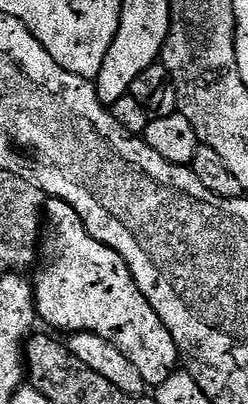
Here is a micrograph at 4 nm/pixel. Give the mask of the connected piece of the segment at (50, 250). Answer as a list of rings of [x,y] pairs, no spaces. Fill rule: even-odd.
[[[48,197],[44,203],[44,215],[42,218],[42,236],[38,246],[38,265],[40,274],[34,277],[34,288],[36,290],[36,312],[41,322],[45,321],[47,328],[52,331],[60,331],[56,329],[68,329],[69,334],[73,333],[93,333],[102,339],[106,339],[110,343],[114,343],[114,347],[118,347],[118,351],[122,351],[122,355],[126,355],[126,359],[130,359],[130,363],[134,363],[134,367],[138,367],[138,375],[142,375],[145,386],[155,387],[166,383],[166,379],[170,379],[172,373],[178,369],[178,354],[176,352],[176,344],[170,335],[170,331],[162,323],[162,319],[158,319],[158,315],[154,311],[154,307],[150,307],[150,303],[142,295],[142,291],[138,291],[138,287],[134,283],[134,279],[130,275],[130,267],[126,267],[126,263],[122,259],[122,255],[118,255],[118,251],[114,251],[110,247],[106,247],[98,239],[94,239],[88,234],[84,228],[82,219],[78,215],[78,211],[74,211],[74,207],[70,207],[70,203],[66,203],[57,197]]]

